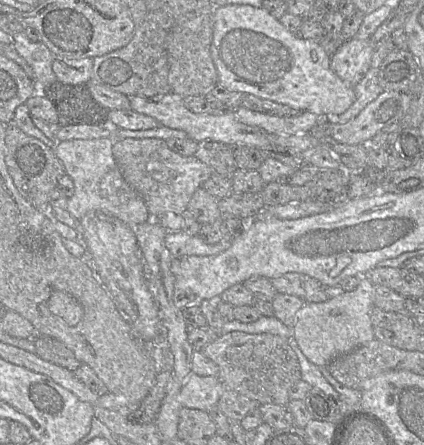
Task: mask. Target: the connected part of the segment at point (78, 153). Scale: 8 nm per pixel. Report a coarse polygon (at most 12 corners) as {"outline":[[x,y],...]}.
{"outline":[[113,138],[61,141],[74,183],[67,211],[107,213],[130,226],[153,220],[125,181]]}

